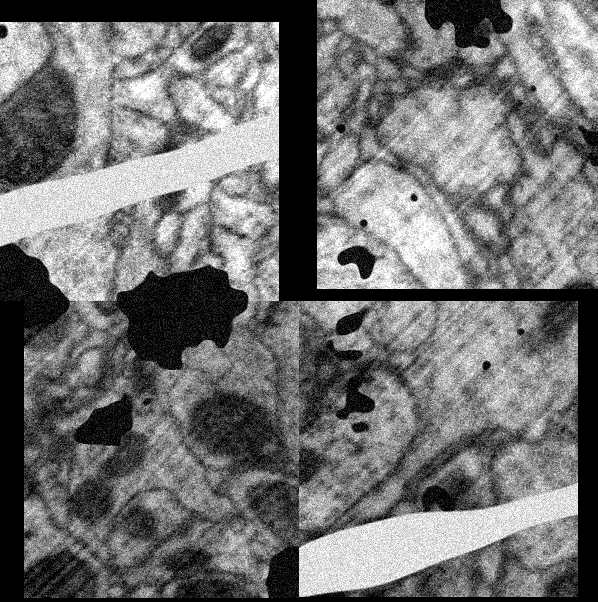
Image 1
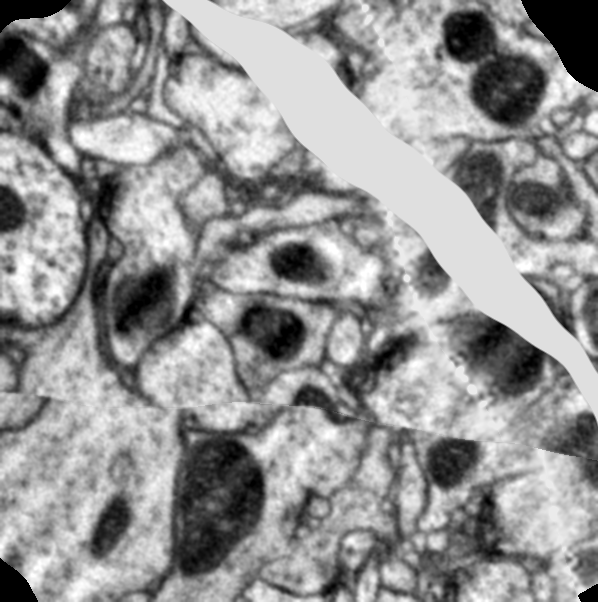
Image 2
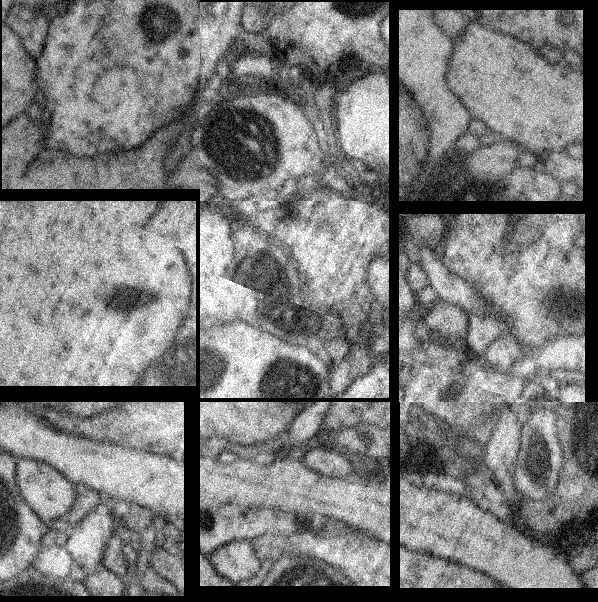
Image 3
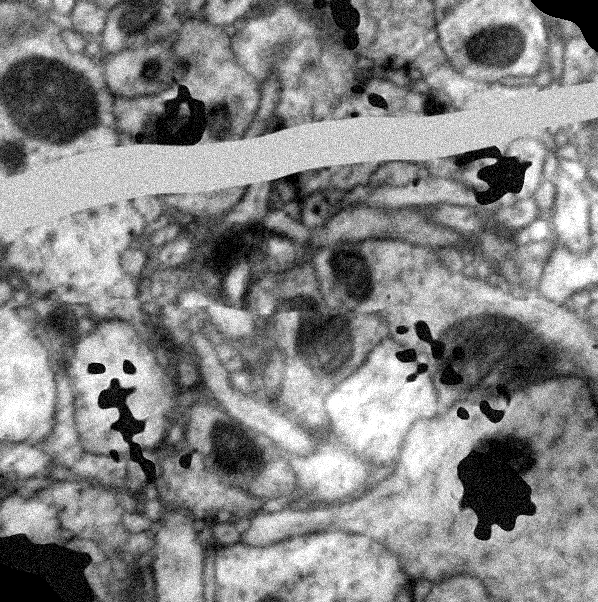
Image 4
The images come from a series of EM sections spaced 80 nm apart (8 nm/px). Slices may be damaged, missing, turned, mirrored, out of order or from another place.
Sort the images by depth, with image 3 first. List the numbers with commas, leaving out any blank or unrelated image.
3, 4, 1, 2

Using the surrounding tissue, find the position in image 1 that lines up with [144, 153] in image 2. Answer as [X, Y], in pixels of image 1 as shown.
[408, 33]

